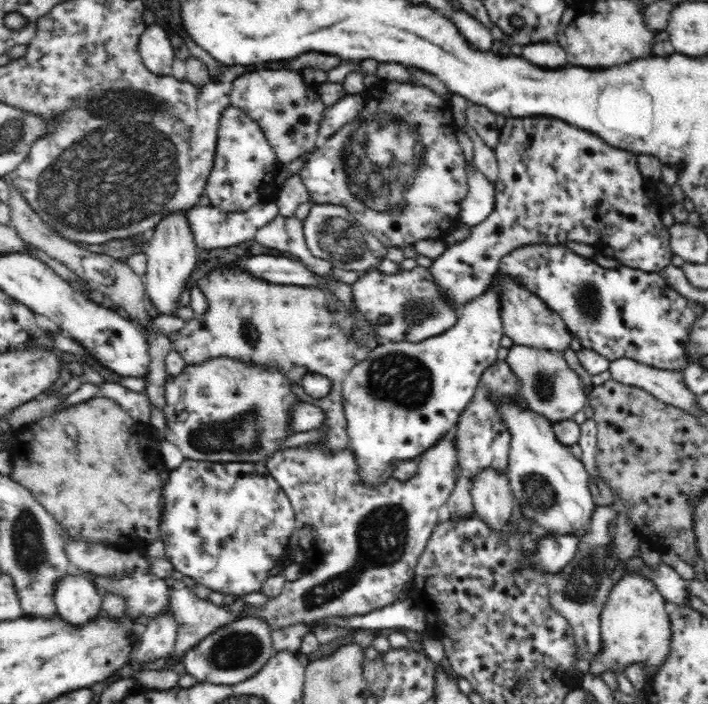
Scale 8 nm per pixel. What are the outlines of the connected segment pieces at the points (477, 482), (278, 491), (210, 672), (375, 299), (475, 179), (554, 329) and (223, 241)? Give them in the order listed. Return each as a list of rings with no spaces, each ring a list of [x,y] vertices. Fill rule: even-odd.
[[[488,467],[478,472],[471,481],[474,514],[488,523],[488,527],[501,531],[507,525],[515,505],[507,474]]]
[[[185,458],[178,468],[171,470],[168,480],[163,483],[161,495],[165,505],[159,523],[159,538],[164,541],[165,554],[174,570],[182,572],[187,582],[204,585],[223,595],[240,597],[260,591],[270,576],[270,570],[284,560],[290,536],[299,526],[290,499],[269,474],[264,462],[221,463]]]
[[[242,617],[217,628],[211,635],[197,642],[181,658],[182,666],[199,683],[234,686],[256,676],[275,655],[268,621],[262,617]]]
[[[419,266],[414,270],[399,270],[396,274],[385,274],[378,269],[366,271],[358,277],[352,285],[352,303],[358,309],[359,314],[378,332],[376,337],[382,342],[422,342],[426,338],[444,334],[456,324],[457,313],[455,306],[452,306],[443,294],[443,290],[434,282],[430,270]]]
[[[467,163],[467,195],[461,203],[459,219],[471,228],[484,222],[495,210],[496,192],[490,182],[472,163]]]
[[[498,272],[493,276],[489,286],[499,292],[503,334],[510,337],[514,344],[562,351],[562,353],[570,347],[573,336],[568,331],[566,323],[538,295],[528,291],[528,288],[524,287],[522,283],[516,283],[516,279],[507,278]]]
[[[275,199],[261,201],[246,212],[223,212],[216,206],[200,206],[187,212],[196,246],[200,249],[228,248],[245,240],[254,239],[257,231],[280,214]]]

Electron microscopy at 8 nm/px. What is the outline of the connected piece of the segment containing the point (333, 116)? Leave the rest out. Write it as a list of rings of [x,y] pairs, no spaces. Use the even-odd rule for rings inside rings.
[[[347,94],[340,98],[336,104],[325,107],[323,119],[318,132],[320,141],[332,136],[340,127],[352,122],[360,110],[366,106],[364,94]]]

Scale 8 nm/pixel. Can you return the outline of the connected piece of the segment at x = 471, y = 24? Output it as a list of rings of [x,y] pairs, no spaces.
[[[454,10],[449,15],[460,34],[472,47],[480,51],[491,50],[494,40],[490,35],[490,28],[486,27],[482,21],[478,21],[464,10]]]

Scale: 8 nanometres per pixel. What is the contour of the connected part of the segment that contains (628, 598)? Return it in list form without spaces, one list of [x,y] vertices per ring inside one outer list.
[[[623,571],[621,574],[617,574],[617,581],[616,584],[612,587],[610,594],[607,598],[607,601],[604,603],[602,607],[602,612],[600,612],[600,651],[598,654],[594,656],[594,659],[591,660],[590,666],[588,670],[591,674],[595,676],[602,676],[602,674],[609,669],[610,671],[623,671],[626,666],[632,663],[641,663],[647,672],[650,672],[649,680],[656,676],[656,672],[658,672],[657,668],[667,659],[668,653],[670,652],[670,639],[671,639],[671,622],[668,610],[671,607],[668,603],[664,600],[664,597],[660,594],[660,591],[656,589],[656,585],[650,581],[650,579],[644,577],[644,575],[640,575],[640,573],[626,573]]]

